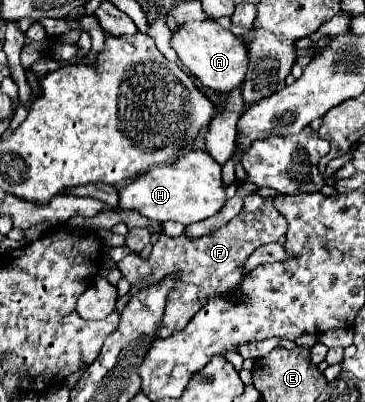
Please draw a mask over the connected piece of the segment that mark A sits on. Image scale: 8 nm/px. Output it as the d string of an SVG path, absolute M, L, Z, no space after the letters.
M190 21L172 33L172 49L178 53L182 65L204 85L214 91L230 93L234 87L242 85L246 75L246 45L232 35L228 29L220 27L216 21Z

